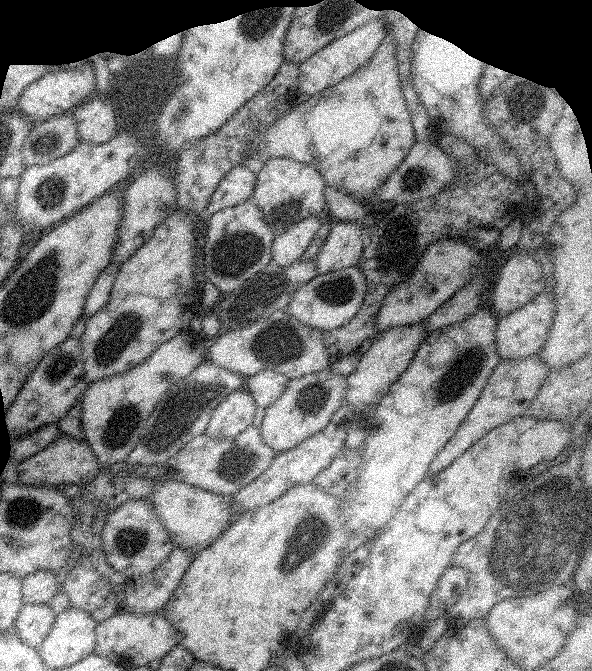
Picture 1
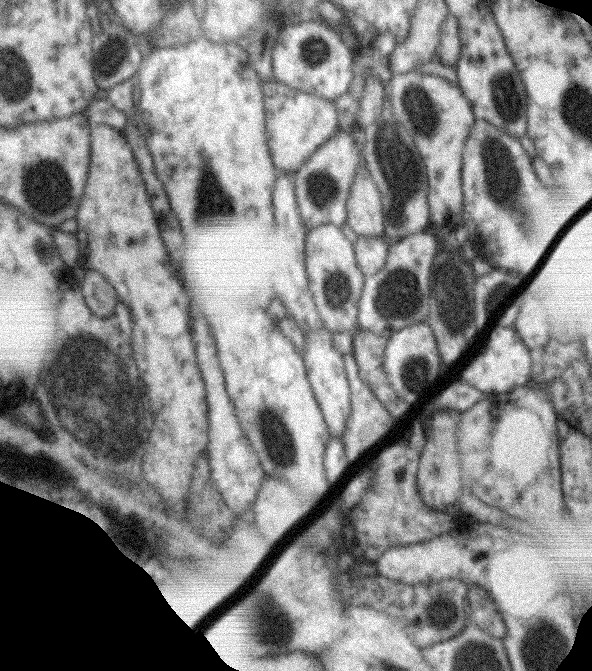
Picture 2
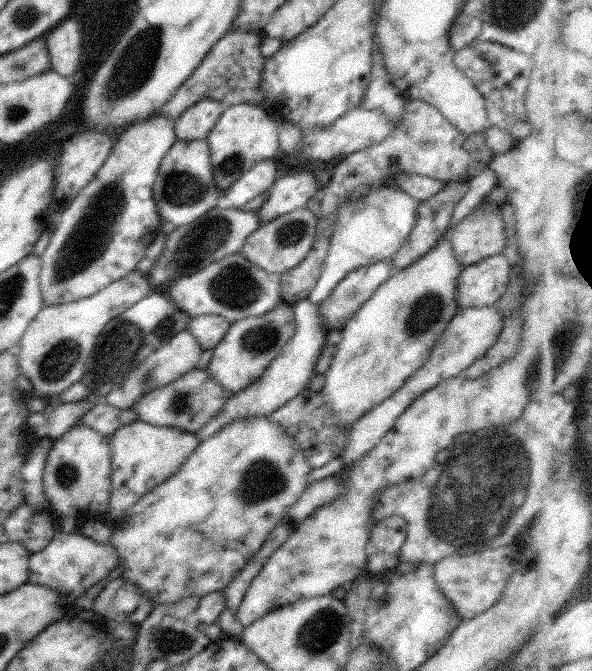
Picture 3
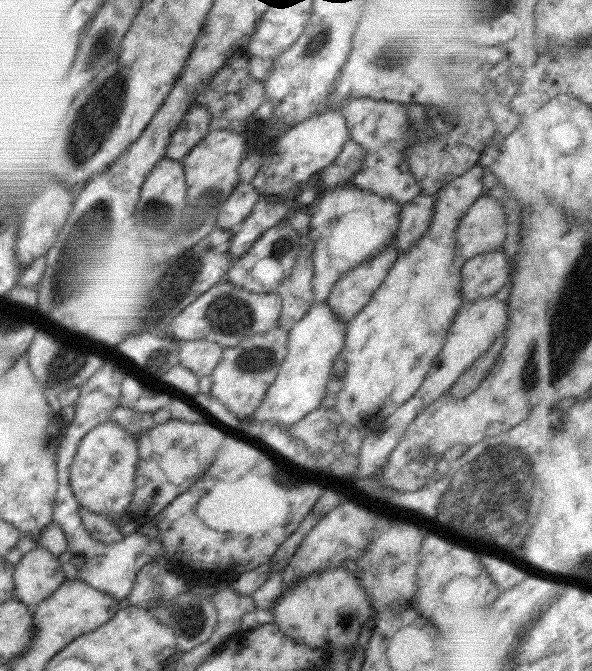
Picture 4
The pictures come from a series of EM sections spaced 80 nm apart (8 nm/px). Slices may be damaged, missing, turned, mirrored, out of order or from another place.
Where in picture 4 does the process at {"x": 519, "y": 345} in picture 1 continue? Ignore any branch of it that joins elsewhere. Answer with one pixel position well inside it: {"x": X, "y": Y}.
{"x": 482, "y": 276}

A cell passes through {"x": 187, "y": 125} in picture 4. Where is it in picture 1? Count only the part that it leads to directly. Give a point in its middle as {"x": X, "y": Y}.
{"x": 237, "y": 187}

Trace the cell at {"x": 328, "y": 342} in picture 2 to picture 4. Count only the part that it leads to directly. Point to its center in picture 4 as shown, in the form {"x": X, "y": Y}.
{"x": 353, "y": 292}

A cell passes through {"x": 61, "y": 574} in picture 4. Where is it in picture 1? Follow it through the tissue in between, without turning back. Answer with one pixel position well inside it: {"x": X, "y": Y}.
{"x": 73, "y": 638}

